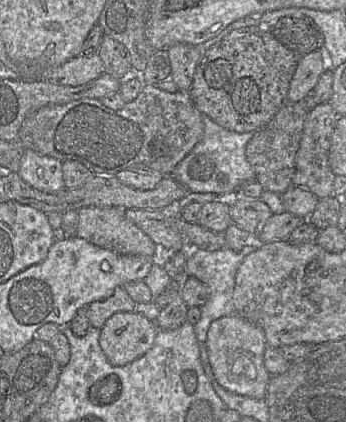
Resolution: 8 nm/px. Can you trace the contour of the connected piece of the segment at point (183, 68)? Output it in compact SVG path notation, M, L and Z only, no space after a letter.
M177 43L168 50L171 64L171 80L179 91L189 92L196 67L202 57L199 47L187 43Z

